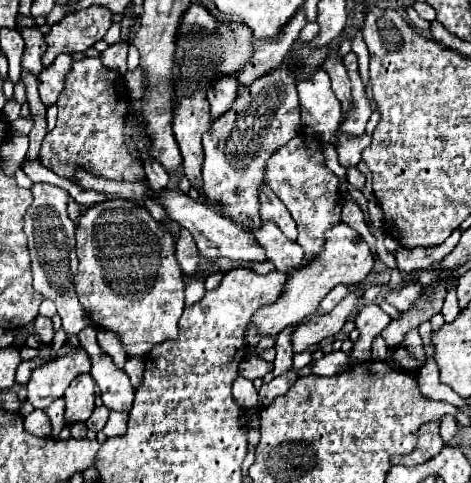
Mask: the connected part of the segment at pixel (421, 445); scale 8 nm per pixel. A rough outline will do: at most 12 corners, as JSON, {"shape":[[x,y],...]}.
{"shape":[[439,422],[419,428],[415,452],[395,456],[393,464],[417,466],[431,460],[443,448]]}

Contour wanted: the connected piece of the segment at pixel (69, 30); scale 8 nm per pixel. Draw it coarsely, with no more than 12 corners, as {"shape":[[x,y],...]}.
{"shape":[[97,4],[67,14],[45,36],[49,66],[61,52],[91,48],[113,12]]}

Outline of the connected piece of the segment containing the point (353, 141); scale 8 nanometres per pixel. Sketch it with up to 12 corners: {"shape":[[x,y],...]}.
{"shape":[[337,132],[341,166],[357,166],[363,150],[371,144],[371,136],[347,138]]}

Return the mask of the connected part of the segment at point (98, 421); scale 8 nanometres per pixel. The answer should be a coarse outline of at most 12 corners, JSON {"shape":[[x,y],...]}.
{"shape":[[103,404],[93,410],[87,430],[101,432],[109,410]]}

